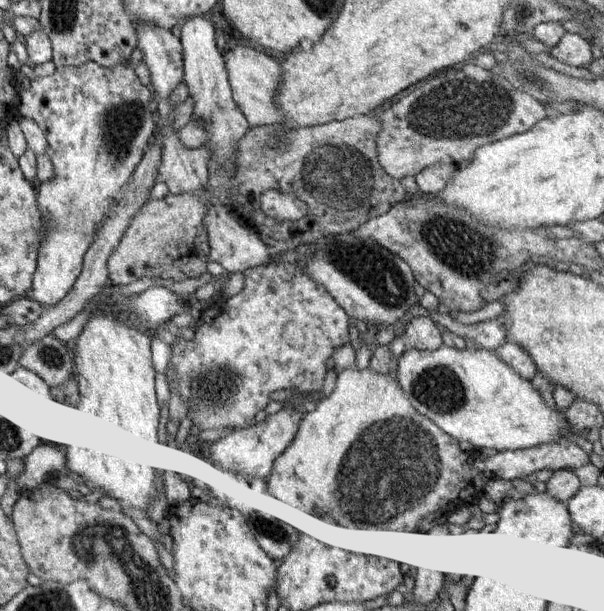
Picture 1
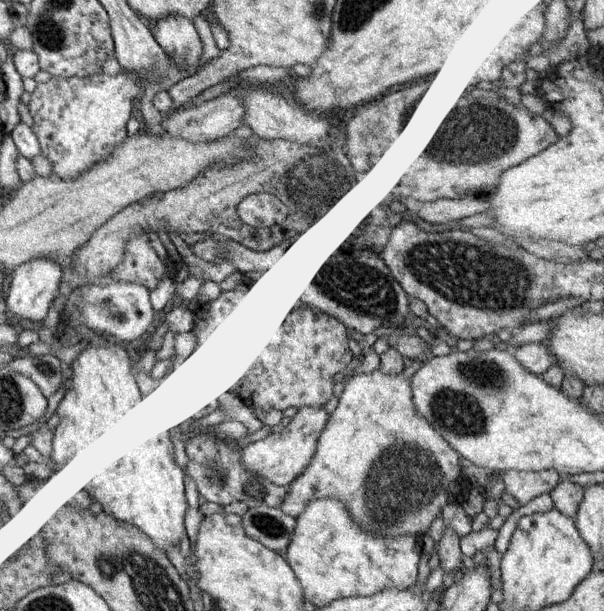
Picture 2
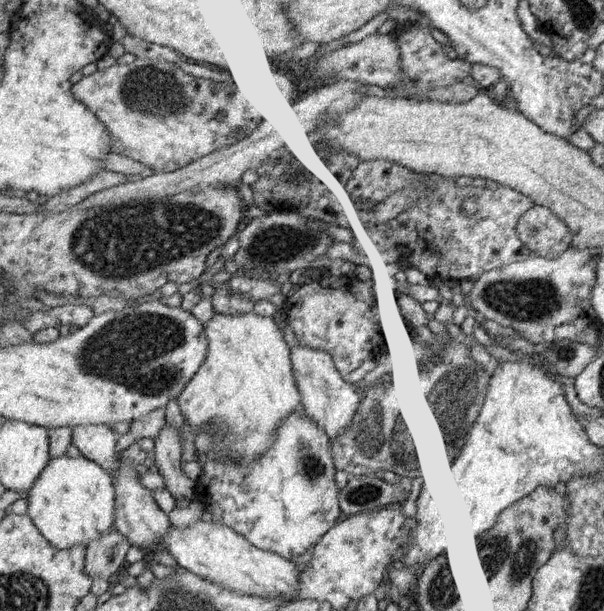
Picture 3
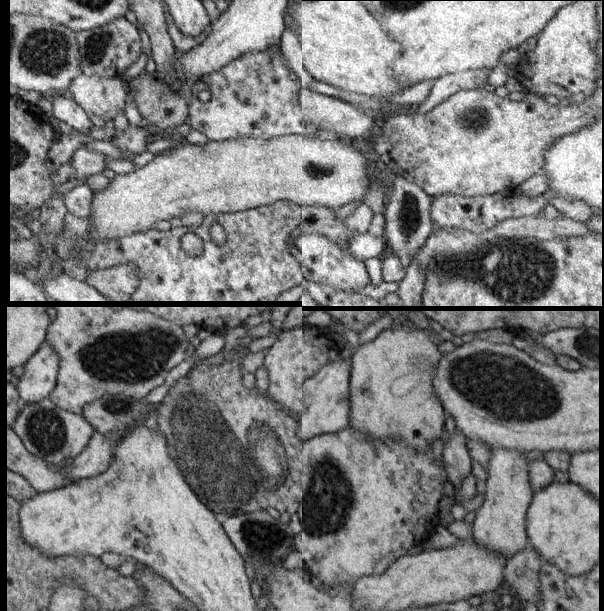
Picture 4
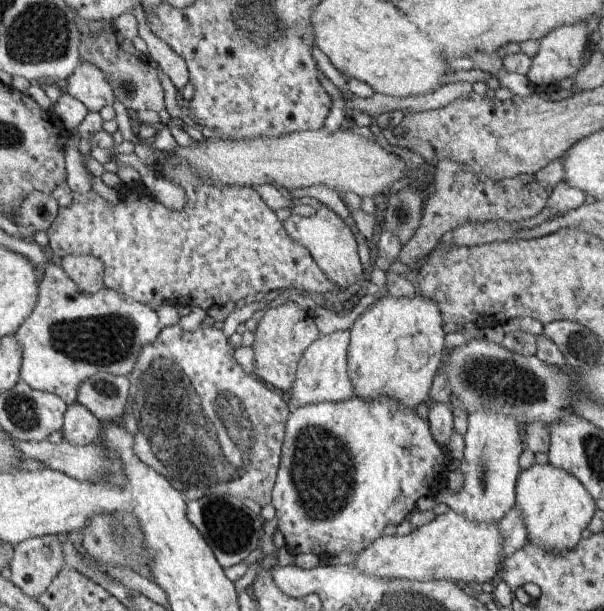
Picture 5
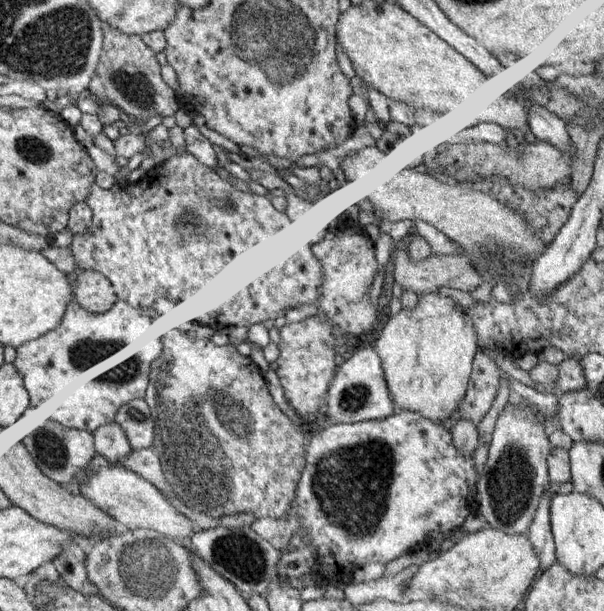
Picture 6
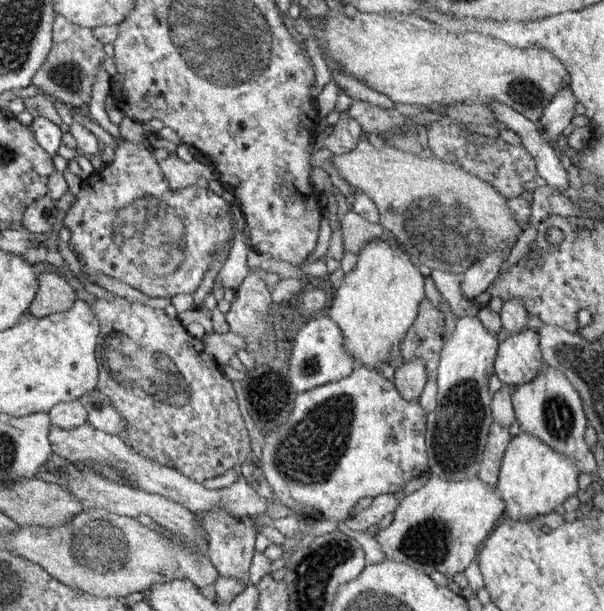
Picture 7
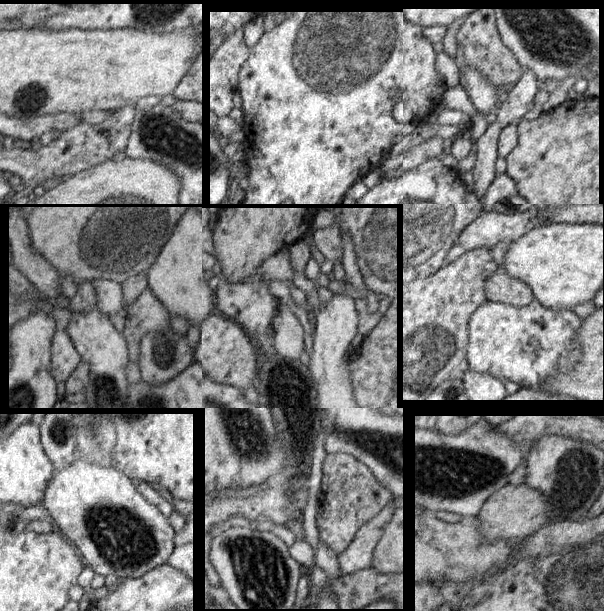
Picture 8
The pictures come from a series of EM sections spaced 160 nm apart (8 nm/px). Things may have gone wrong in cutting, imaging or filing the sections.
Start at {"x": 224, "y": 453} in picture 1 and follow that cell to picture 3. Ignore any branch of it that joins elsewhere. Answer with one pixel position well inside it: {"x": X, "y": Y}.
{"x": 330, "y": 405}

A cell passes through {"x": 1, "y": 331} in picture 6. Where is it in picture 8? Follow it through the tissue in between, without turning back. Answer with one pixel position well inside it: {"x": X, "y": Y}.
{"x": 563, "y": 265}

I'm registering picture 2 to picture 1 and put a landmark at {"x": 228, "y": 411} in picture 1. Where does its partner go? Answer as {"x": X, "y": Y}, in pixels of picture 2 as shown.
{"x": 239, "y": 433}

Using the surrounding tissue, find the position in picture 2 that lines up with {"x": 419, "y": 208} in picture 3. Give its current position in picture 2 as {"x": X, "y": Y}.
{"x": 205, "y": 227}

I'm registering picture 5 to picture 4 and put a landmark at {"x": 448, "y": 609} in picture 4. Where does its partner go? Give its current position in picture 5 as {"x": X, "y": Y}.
{"x": 425, "y": 599}

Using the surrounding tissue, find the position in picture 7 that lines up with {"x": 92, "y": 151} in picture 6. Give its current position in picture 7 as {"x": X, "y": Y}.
{"x": 39, "y": 149}

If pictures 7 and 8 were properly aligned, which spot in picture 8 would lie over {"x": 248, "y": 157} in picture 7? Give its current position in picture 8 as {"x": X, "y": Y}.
{"x": 321, "y": 163}

